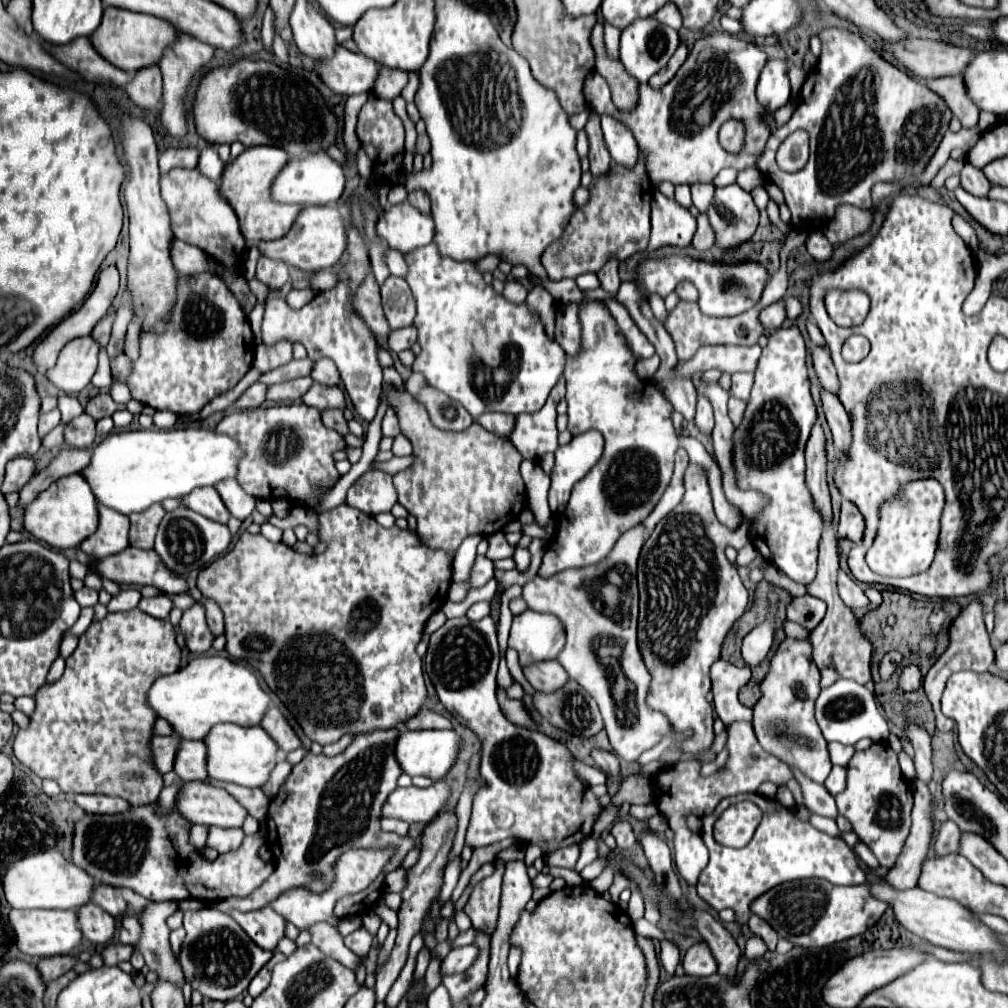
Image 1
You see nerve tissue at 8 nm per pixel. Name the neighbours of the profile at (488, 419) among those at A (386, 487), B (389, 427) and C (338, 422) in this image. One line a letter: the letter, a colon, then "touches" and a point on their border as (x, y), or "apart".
A: apart
B: apart
C: apart

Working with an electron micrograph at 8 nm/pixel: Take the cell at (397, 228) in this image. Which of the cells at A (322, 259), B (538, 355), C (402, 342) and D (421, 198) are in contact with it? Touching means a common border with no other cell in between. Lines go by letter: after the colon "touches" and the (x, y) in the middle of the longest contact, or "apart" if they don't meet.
A: apart
B: touches (418, 247)
C: apart
D: touches (417, 208)

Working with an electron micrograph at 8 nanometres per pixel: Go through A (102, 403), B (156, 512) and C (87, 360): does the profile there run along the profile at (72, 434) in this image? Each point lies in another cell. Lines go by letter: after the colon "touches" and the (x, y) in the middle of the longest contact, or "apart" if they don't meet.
A: touches (90, 416)
B: apart
C: apart

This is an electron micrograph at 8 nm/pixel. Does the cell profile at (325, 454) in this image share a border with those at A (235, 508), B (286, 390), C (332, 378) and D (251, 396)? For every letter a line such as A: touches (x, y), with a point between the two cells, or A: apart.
A: touches (244, 489)
B: touches (284, 402)
C: apart
D: touches (248, 408)

